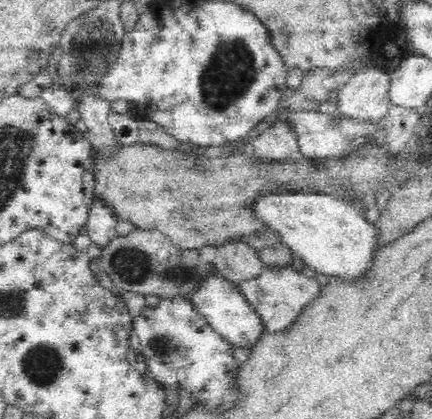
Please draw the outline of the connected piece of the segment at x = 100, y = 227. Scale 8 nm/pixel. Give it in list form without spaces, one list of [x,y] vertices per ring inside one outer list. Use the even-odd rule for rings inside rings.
[[[94,200],[84,231],[94,245],[105,248],[117,236],[116,224],[117,219],[112,216],[112,212],[104,204],[95,203]]]

